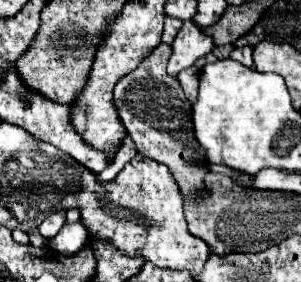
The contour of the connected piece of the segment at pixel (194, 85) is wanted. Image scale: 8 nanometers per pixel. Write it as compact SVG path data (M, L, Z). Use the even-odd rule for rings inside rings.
M190 67L190 69L180 71L178 73L178 81L180 81L182 91L186 93L186 99L190 103L194 103L196 97L198 97L198 69L196 67Z

